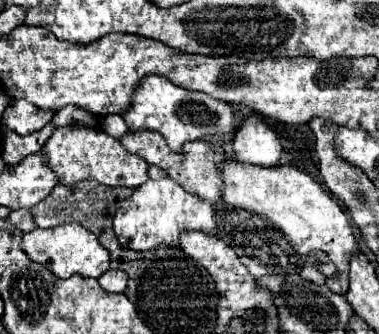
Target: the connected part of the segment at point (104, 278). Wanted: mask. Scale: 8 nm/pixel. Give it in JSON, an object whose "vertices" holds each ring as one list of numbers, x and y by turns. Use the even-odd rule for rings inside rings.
{"vertices":[[108,270,98,278,98,282,106,292,124,292,128,278,126,278,126,272,122,270]]}

